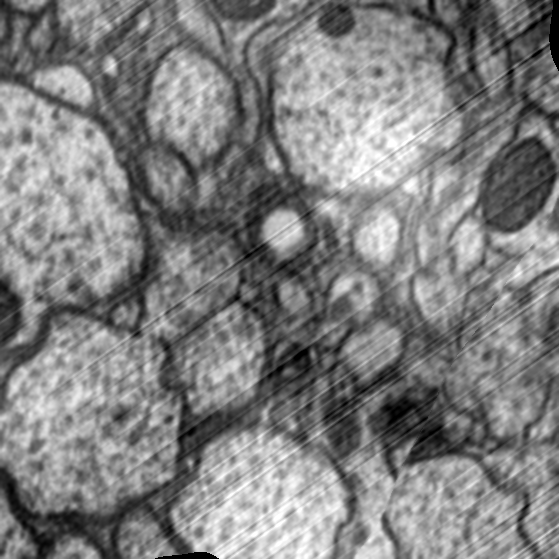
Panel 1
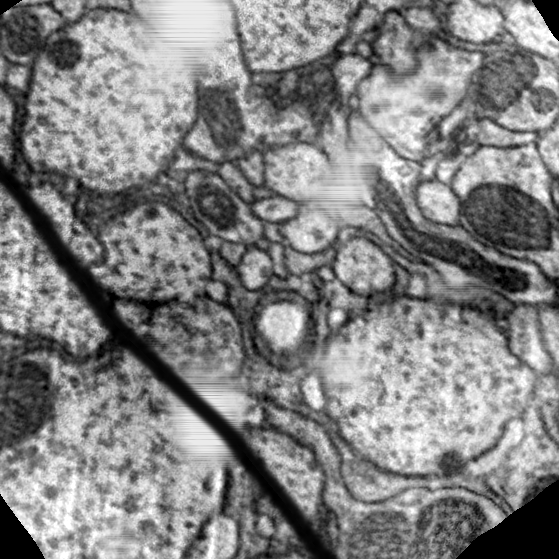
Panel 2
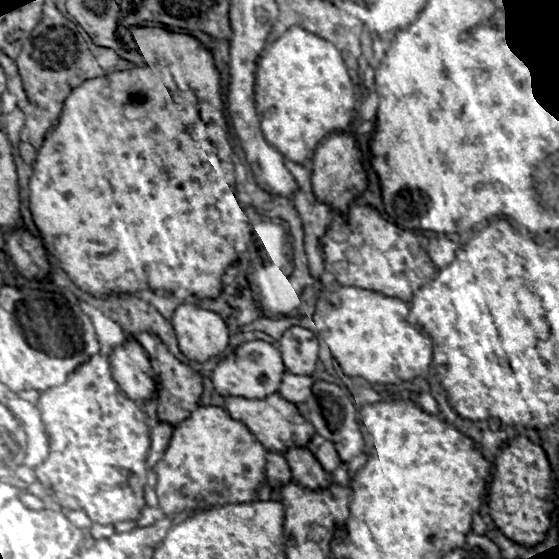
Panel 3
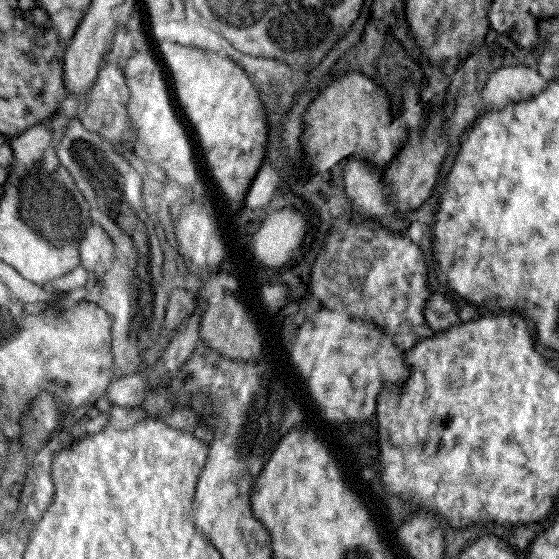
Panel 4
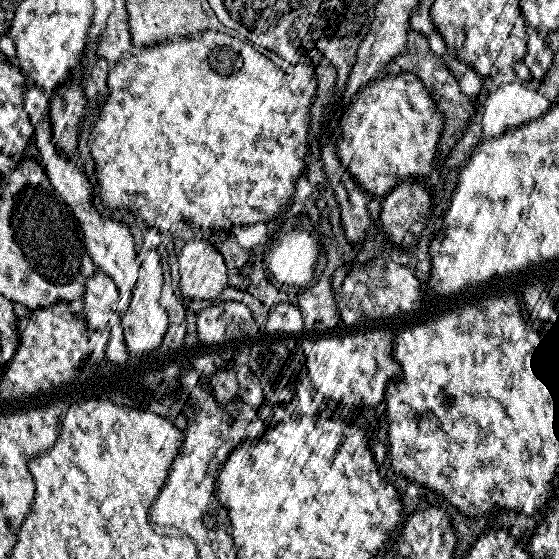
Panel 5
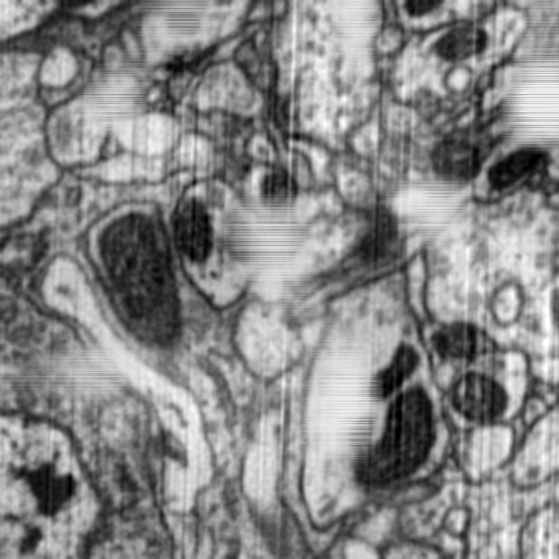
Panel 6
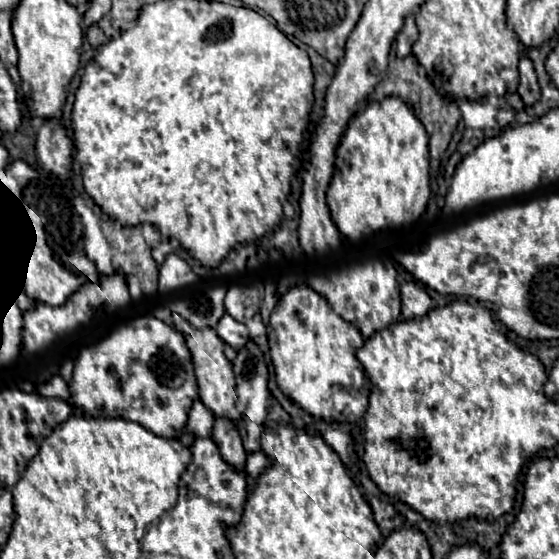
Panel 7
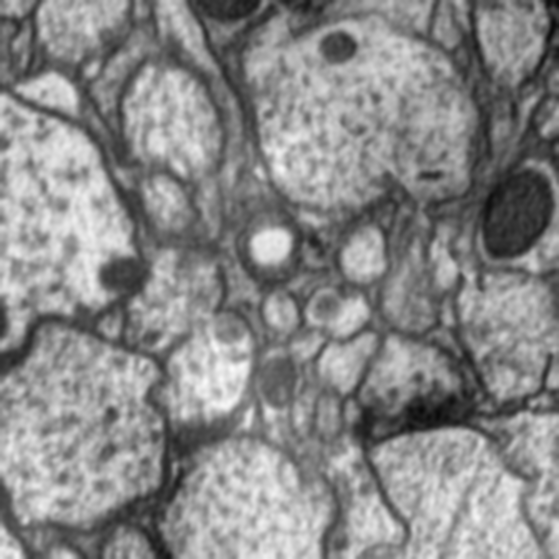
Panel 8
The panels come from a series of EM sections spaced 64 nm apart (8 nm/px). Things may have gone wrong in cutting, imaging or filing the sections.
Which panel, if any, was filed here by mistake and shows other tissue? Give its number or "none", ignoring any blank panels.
6

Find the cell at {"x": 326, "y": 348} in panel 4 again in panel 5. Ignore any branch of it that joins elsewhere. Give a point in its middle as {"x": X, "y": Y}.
{"x": 351, "y": 358}

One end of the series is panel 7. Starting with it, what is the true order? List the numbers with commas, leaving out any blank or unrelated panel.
7, 3, 8, 5, 1, 2, 4

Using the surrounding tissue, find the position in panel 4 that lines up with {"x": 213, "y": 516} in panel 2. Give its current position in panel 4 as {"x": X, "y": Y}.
{"x": 495, "y": 113}

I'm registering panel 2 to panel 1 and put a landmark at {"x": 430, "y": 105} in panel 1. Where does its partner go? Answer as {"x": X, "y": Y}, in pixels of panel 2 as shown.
{"x": 483, "y": 333}

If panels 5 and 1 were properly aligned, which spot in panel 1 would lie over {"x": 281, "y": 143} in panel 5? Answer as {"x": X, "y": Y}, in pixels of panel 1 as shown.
{"x": 298, "y": 121}

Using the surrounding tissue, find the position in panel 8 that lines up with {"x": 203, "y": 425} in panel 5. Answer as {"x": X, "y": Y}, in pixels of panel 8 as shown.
{"x": 348, "y": 445}

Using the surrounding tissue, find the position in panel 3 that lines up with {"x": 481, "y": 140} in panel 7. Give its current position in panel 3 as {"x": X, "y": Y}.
{"x": 390, "y": 37}

